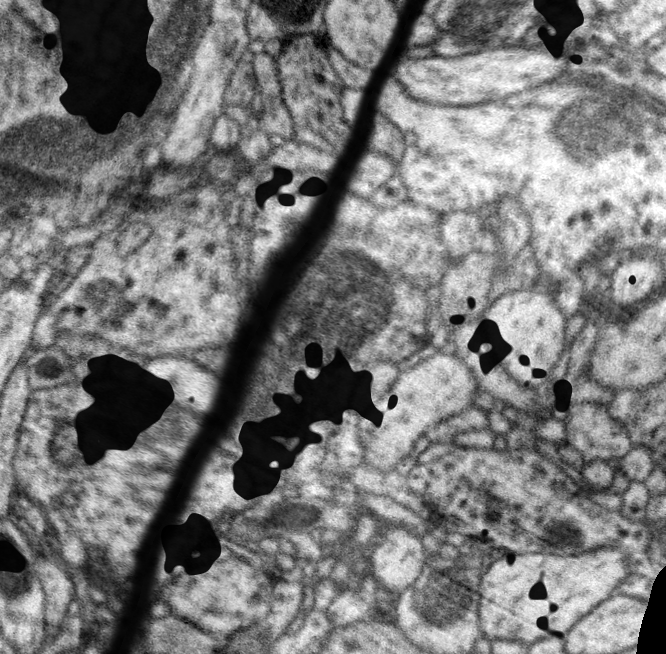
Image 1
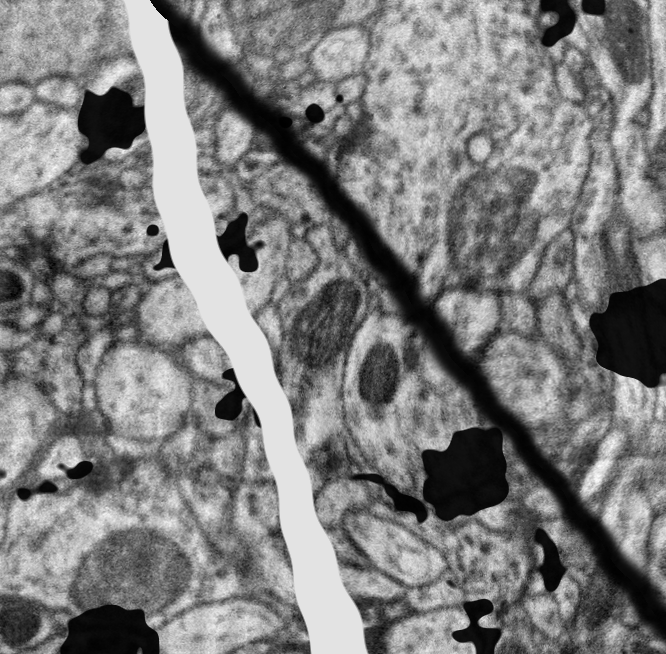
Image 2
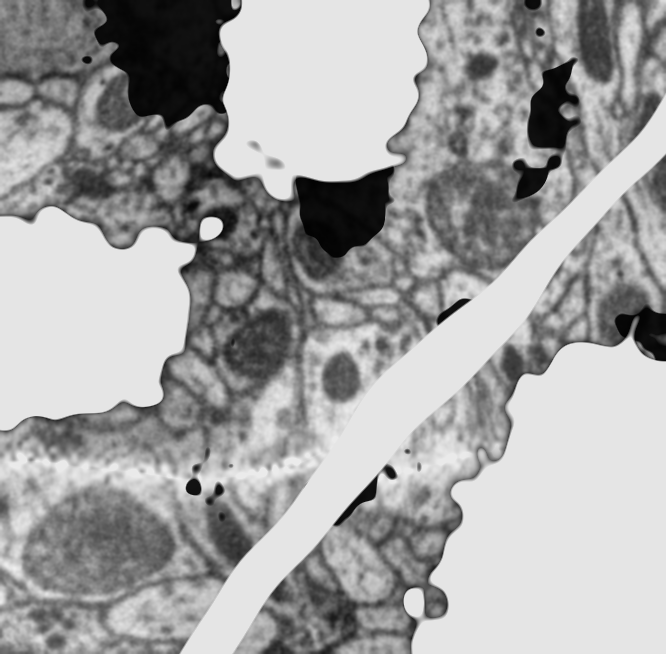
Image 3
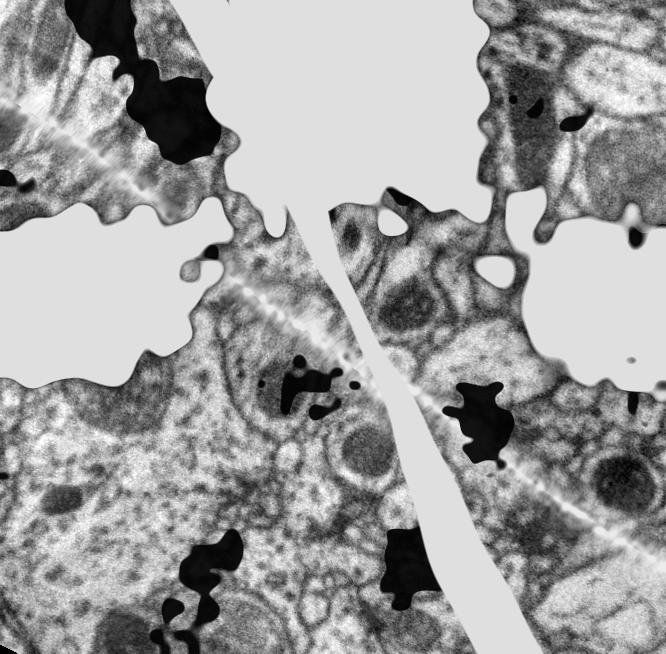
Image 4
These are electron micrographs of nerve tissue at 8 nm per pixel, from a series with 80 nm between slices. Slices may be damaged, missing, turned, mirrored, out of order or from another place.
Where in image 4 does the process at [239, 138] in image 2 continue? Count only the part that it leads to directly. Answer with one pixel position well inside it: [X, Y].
[399, 512]

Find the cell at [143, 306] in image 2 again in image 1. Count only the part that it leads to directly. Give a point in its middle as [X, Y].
[441, 384]

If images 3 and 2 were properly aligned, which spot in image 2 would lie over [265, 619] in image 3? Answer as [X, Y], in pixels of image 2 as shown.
[244, 621]

